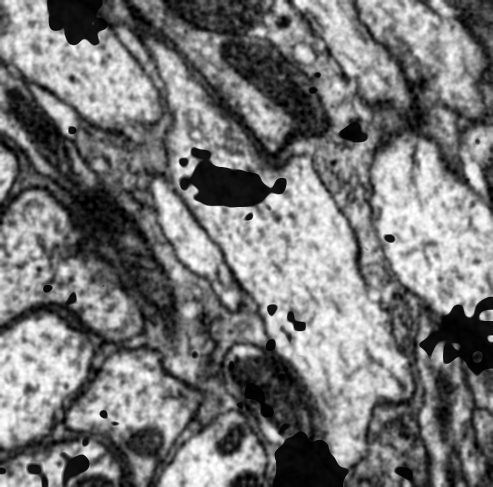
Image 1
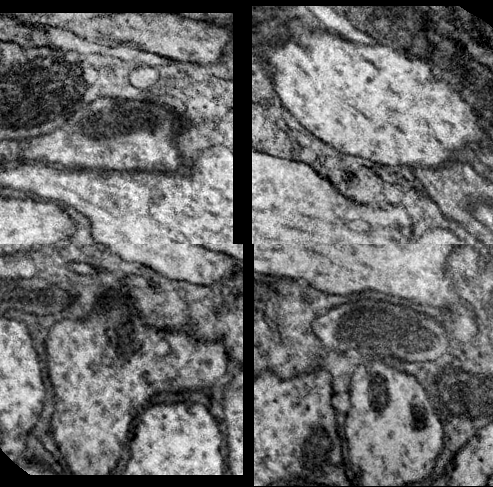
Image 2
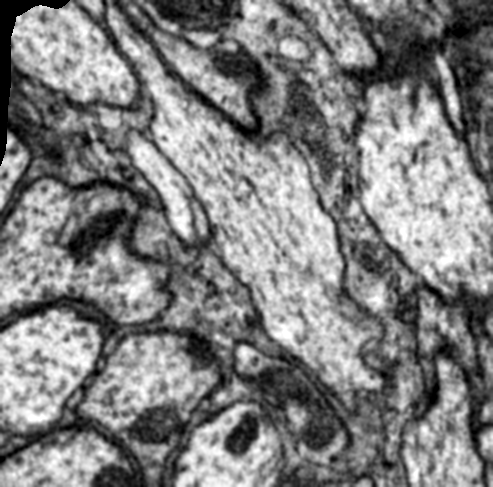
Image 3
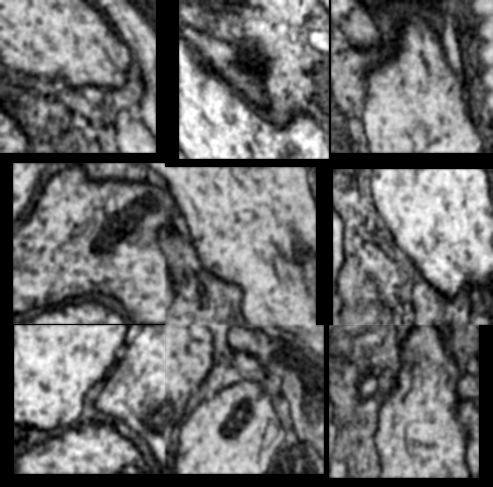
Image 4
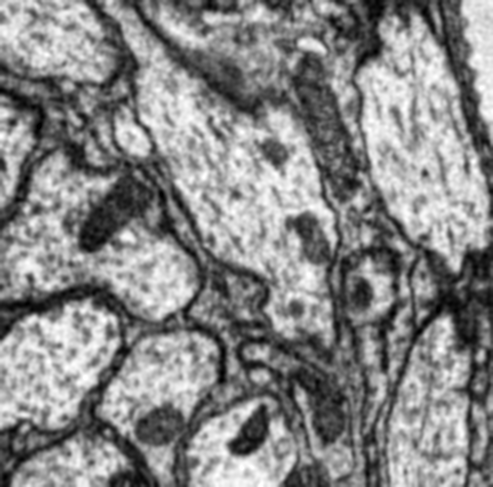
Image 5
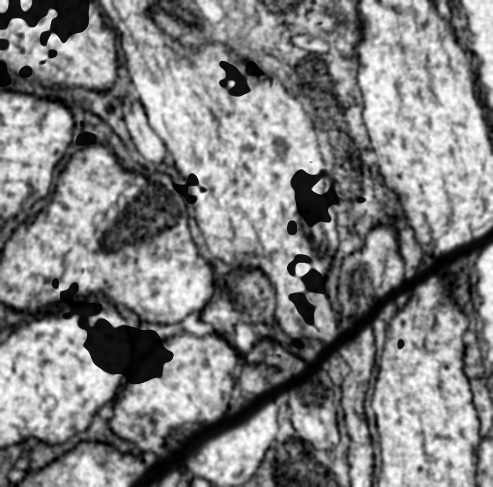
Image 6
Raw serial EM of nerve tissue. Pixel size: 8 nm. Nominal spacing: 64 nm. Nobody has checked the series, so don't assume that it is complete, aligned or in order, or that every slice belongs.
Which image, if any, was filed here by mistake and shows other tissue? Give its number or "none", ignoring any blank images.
none

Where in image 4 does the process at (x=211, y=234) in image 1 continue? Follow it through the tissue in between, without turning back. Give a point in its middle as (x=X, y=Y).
(x=250, y=214)

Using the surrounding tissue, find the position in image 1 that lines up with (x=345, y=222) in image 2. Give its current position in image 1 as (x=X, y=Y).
(x=333, y=288)

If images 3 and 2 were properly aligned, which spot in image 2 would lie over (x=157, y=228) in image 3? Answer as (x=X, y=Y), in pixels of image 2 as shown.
(x=169, y=286)

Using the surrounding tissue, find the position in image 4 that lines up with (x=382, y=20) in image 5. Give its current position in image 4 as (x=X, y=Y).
(x=387, y=12)

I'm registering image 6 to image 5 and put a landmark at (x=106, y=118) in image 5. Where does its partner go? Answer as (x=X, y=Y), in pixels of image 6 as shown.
(x=123, y=126)

